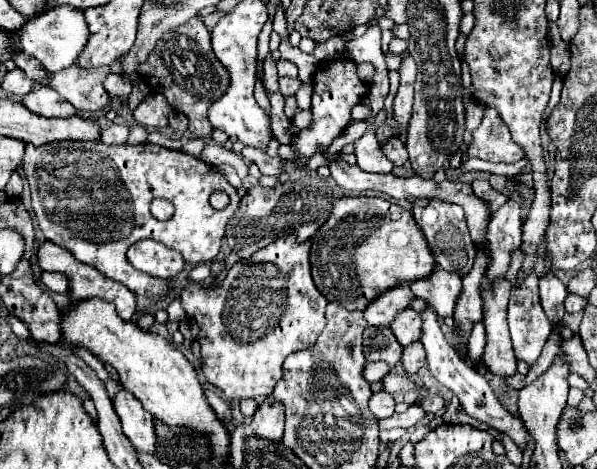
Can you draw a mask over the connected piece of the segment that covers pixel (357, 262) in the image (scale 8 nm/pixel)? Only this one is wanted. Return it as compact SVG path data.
M338 198L334 200L334 208L330 218L320 226L320 230L312 238L310 248L312 276L316 288L330 300L338 302L346 310L364 310L368 302L376 300L384 290L396 288L402 282L414 282L420 278L428 278L436 268L436 260L432 256L430 246L422 230L416 226L412 218L412 210L390 204L384 198Z

